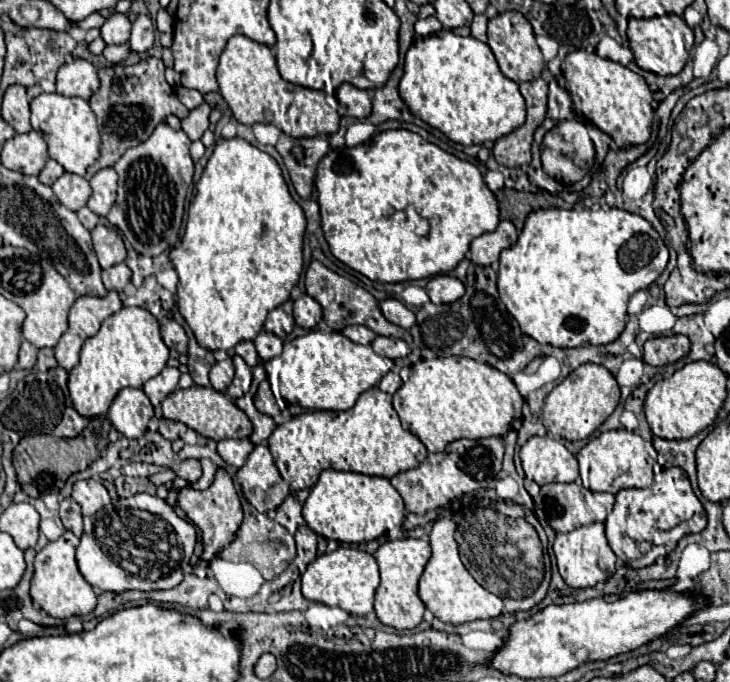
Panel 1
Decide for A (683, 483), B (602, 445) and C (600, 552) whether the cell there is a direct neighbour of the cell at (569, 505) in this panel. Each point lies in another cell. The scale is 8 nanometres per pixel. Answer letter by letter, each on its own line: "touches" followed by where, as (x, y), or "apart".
A: touches (612, 508)
B: touches (594, 491)
C: touches (580, 526)

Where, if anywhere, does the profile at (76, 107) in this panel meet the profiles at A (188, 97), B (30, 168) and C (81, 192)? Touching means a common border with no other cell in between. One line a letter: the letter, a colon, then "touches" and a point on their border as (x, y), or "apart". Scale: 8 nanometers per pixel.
A: apart
B: touches (44, 140)
C: touches (75, 173)

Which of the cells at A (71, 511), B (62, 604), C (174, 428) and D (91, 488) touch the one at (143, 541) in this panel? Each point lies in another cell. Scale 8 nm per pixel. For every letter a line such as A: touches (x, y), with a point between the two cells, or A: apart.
A: touches (82, 526)
B: touches (80, 570)
C: apart
D: touches (98, 510)

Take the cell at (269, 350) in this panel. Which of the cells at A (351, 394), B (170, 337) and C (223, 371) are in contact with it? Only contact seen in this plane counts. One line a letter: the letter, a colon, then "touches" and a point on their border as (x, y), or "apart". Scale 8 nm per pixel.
A: touches (276, 356)
B: apart
C: apart

